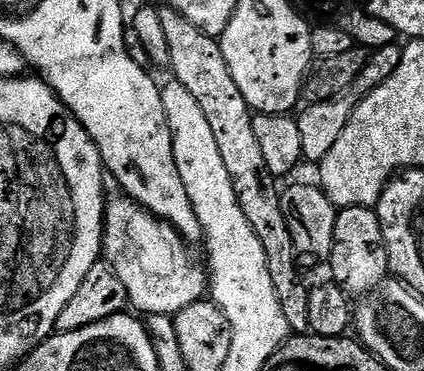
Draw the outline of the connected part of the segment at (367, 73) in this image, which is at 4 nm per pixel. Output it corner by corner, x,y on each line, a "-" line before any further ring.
399,43
375,49
369,55
366,66
362,66
362,74
358,74
358,78
354,78
354,82
350,82
350,86
346,86
342,94
338,94
333,100
308,104
305,112
299,113
298,134
302,134
302,157
305,161
319,162
326,158
326,154
330,154
342,130
346,130
346,122
350,122
354,110
374,89
382,86
382,82
386,82
386,78
390,78
394,70
398,70
398,62
402,62
403,53
404,49

